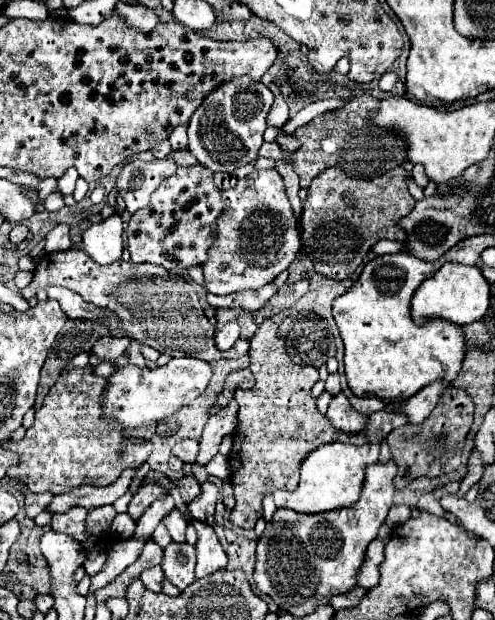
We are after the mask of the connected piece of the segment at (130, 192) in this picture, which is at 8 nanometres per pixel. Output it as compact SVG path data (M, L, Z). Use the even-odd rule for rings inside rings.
M155 158L155 160L131 160L117 178L119 196L125 200L127 210L135 214L137 210L149 204L149 196L155 188L169 176L177 172L179 164L171 158Z

